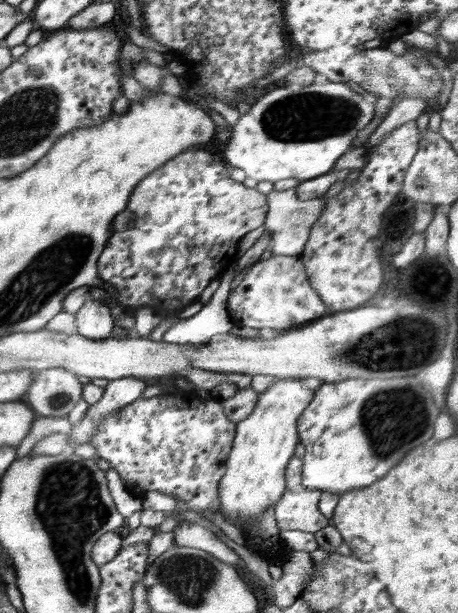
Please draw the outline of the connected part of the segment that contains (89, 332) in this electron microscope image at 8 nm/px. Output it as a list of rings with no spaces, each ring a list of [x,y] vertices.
[[[96,294],[89,296],[75,315],[77,332],[81,336],[89,339],[113,336],[114,324],[110,308]]]

